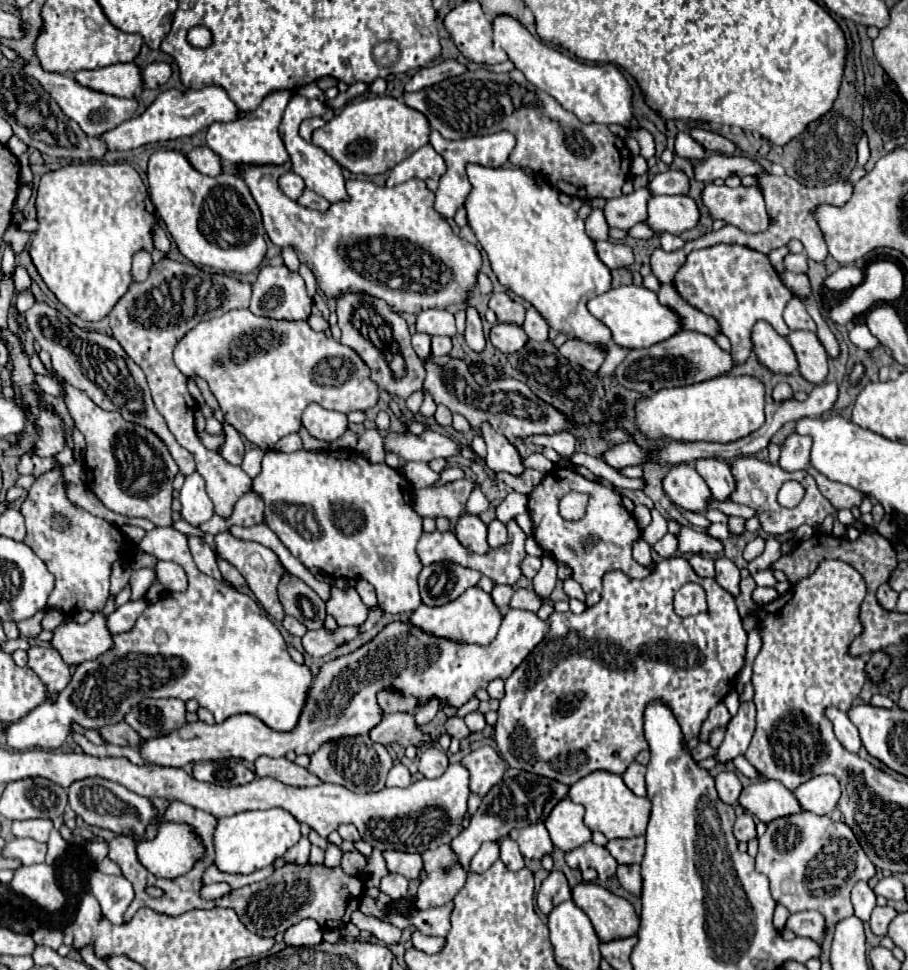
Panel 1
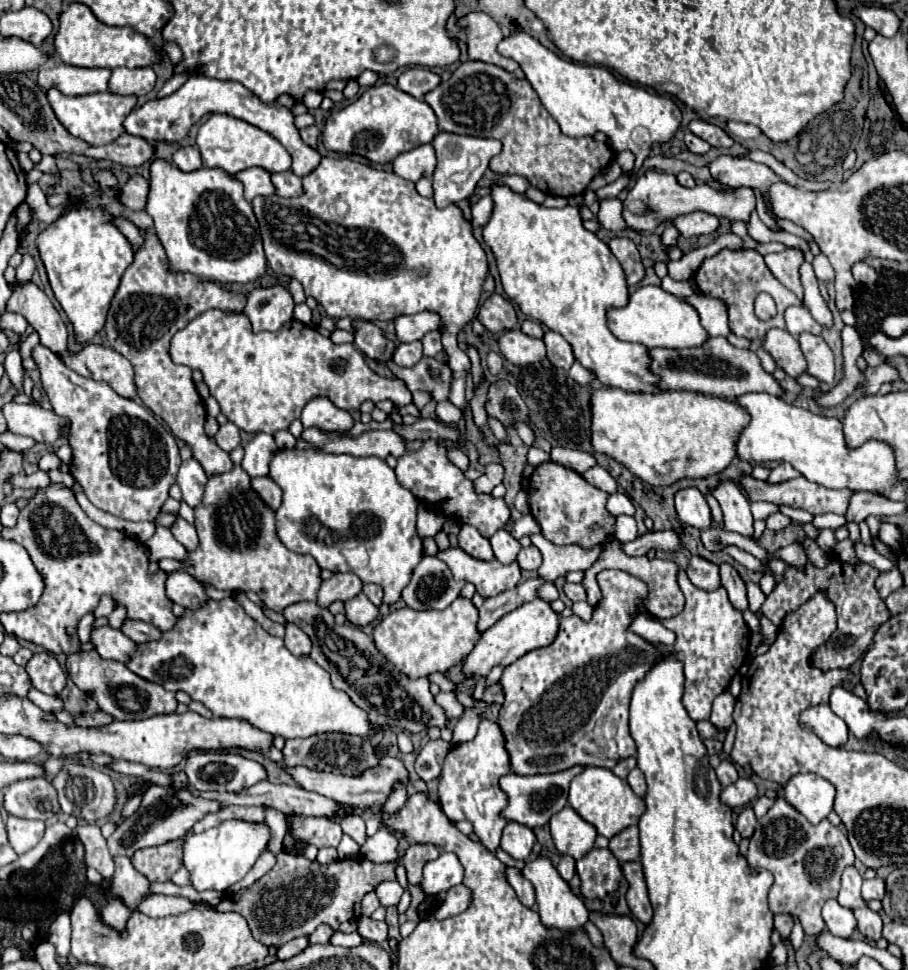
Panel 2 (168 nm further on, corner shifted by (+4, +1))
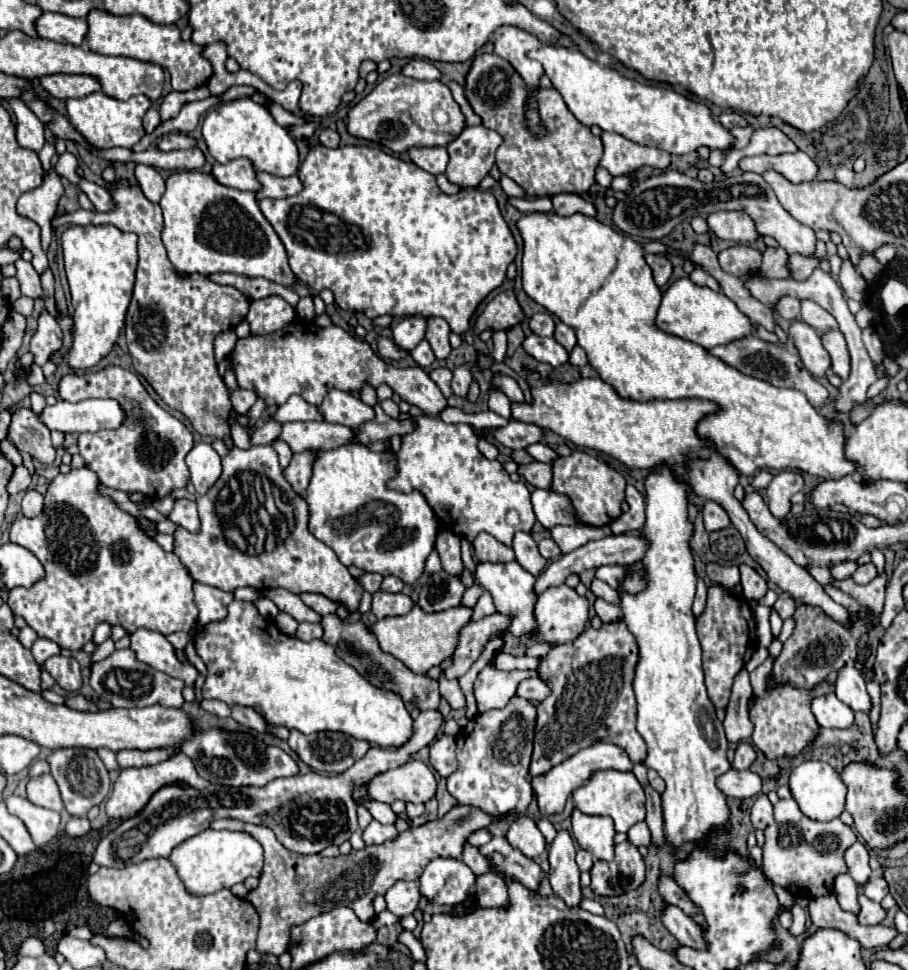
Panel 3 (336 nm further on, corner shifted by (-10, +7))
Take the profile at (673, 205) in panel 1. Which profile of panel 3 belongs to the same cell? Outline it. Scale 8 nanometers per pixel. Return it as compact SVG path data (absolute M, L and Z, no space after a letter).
M716 211L706 217L712 233L728 241L752 241L758 237L752 219L742 211Z

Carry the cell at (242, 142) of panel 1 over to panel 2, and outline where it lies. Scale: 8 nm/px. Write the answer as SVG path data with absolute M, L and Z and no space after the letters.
M212 113L198 129L196 145L200 149L204 167L208 169L222 169L230 175L248 169L248 167L262 167L270 173L282 173L290 169L290 155L286 149L272 139L266 131L260 131L258 127L252 127L250 123L244 123L242 119L224 115L224 113Z

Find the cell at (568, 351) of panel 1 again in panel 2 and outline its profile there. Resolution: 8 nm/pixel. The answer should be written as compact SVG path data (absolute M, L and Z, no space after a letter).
M548 331L544 335L546 339L546 357L550 359L550 363L554 367L562 367L562 369L568 369L576 359L574 359L574 353L572 353L572 347L570 343L556 331Z

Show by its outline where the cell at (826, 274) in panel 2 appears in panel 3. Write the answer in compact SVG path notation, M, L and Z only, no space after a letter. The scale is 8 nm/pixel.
M842 259L842 267L840 267L840 275L838 281L846 293L846 297L862 301L864 299L864 291L866 291L866 281L862 275L856 273L856 269L852 267L852 263L848 259Z

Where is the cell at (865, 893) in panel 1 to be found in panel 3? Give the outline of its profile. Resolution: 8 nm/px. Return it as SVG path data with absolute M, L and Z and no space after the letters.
M854 843L846 851L846 865L850 877L856 881L856 885L866 885L870 879L870 865L868 865L868 849L862 843Z

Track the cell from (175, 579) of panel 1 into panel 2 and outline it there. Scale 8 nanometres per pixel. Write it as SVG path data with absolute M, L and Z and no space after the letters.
M184 571L168 573L166 593L176 605L182 605L184 609L190 609L190 611L200 609L204 603L210 601L204 587Z

